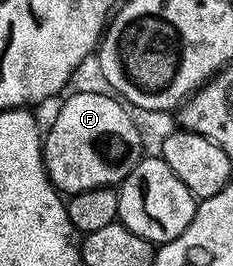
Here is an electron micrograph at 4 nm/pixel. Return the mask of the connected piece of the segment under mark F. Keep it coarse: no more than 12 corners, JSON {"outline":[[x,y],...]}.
{"outline":[[110,92],[65,98],[43,137],[60,194],[118,187],[145,156]]}

